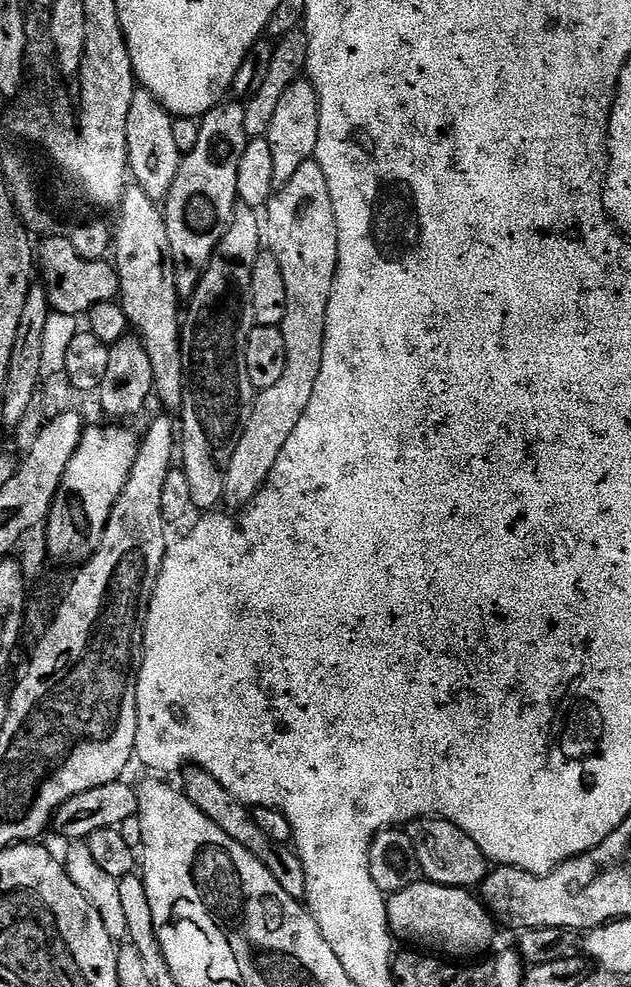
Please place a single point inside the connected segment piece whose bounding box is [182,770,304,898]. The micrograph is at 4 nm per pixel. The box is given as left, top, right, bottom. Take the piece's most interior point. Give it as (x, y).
(205, 794)

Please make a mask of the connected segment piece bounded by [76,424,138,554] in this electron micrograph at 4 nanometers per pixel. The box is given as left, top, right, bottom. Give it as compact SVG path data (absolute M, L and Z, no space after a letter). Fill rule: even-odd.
M90 424L85 427L84 434L79 440L78 445L84 448L84 510L86 517L84 519L84 532L89 539L77 541L77 544L84 544L84 548L78 548L77 551L91 553L91 540L99 537L102 529L101 524L107 521L115 504L115 499L119 496L120 488L128 480L138 446L135 439L119 438L119 436L120 432L116 428L102 428Z

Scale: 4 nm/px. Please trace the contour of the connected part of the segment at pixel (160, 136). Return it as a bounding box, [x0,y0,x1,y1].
[126,88,182,202]

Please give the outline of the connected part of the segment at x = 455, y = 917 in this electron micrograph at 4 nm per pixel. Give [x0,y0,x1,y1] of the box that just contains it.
[387,883,498,962]

